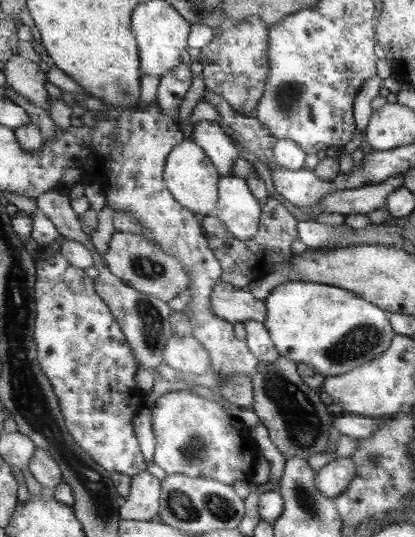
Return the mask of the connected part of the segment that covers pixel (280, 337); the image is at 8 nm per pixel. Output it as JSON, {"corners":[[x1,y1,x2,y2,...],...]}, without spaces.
{"corners":[[289,281,274,288,271,296,265,301,267,322,264,326,269,329,271,339,280,352,280,356,290,358,296,363,308,364,325,378,345,374,381,357,390,348,396,336,390,320,387,319,386,311,382,307,343,287,326,283]]}

